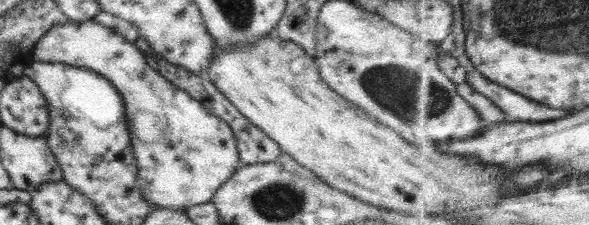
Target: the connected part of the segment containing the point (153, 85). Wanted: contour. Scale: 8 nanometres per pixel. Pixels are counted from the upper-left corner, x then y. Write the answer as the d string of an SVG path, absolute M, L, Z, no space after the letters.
M94 19L83 22L69 21L65 24L56 24L52 26L46 34L40 37L39 43L33 50L33 59L46 63L63 63L74 67L92 70L104 78L110 80L116 90L122 94L124 107L126 109L158 109L158 119L164 119L164 131L166 139L156 141L156 153L166 153L166 169L162 165L158 173L158 161L154 161L152 153L154 149L142 147L142 141L132 142L132 149L136 157L136 167L138 167L137 184L143 191L142 196L146 202L152 202L158 208L186 209L190 206L208 203L211 201L216 191L228 181L228 178L234 174L242 161L239 158L237 141L234 137L231 127L218 116L212 114L207 107L204 107L199 101L196 101L184 90L170 83L159 71L156 71L147 60L143 58L143 53L129 43L124 36L118 35L112 28L96 23Z

